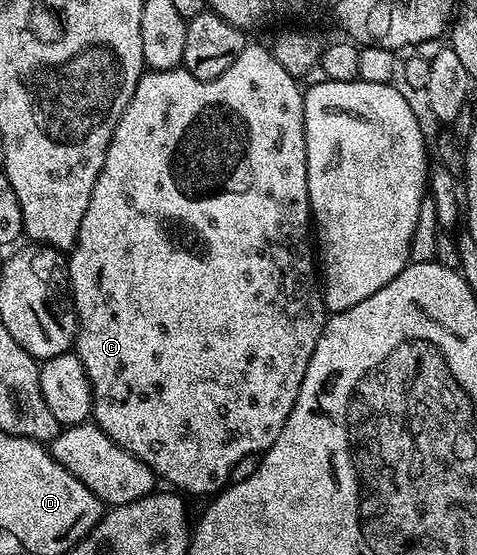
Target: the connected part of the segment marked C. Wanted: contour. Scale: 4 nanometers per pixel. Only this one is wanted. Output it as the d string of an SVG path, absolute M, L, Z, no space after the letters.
M248 45L241 53L241 57L237 57L237 61L233 61L233 65L229 65L229 69L225 69L225 73L221 73L221 77L217 77L213 81L201 81L197 77L193 77L193 73L182 69L173 71L148 70L137 81L137 89L125 109L121 121L117 121L117 129L113 133L111 144L105 153L105 165L101 169L101 173L97 177L97 185L93 185L93 193L89 197L89 209L85 209L85 217L81 217L81 229L77 233L77 241L69 252L67 278L69 280L69 294L73 300L77 320L73 351L74 354L78 355L81 365L87 370L87 376L91 382L93 421L114 443L121 445L121 449L125 449L129 453L133 453L133 457L145 461L145 465L149 465L149 469L156 477L162 482L163 479L167 482L164 484L170 485L176 492L186 493L188 496L207 495L206 497L211 497L224 490L231 479L233 465L237 465L237 461L241 461L241 457L259 455L268 451L273 445L273 441L277 441L277 437L281 437L281 429L285 429L285 421L297 401L301 381L305 381L305 369L309 369L313 349L317 349L317 341L323 332L325 308L321 283L317 278L317 255L313 250L313 223L309 193L307 192L303 91L295 83L298 83L296 76L285 73L285 69L281 69L277 57L273 57L266 46L255 47L255 45Z

